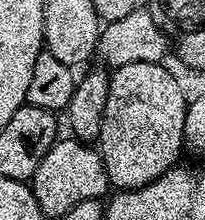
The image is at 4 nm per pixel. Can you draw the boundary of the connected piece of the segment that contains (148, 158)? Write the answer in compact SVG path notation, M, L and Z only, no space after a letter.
M131 62L109 77L107 110L99 151L110 185L117 190L142 188L178 167L185 143L187 95L164 63Z

